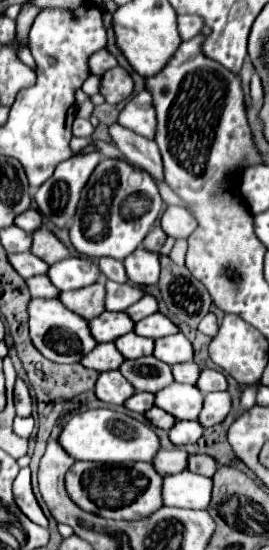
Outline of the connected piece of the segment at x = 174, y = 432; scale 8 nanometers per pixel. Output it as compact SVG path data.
M176 422L176 426L170 430L170 440L176 446L196 444L204 434L204 428L200 422Z

